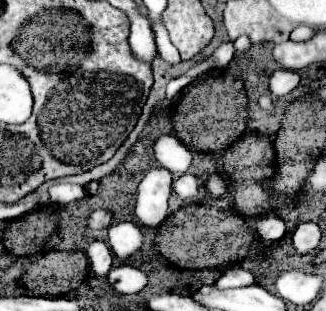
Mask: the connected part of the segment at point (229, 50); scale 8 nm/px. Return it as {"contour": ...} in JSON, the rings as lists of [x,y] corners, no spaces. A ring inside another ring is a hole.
{"contour":[[[230,41],[222,43],[208,59],[204,59],[204,73],[214,67],[226,67],[234,55],[234,45]]]}

